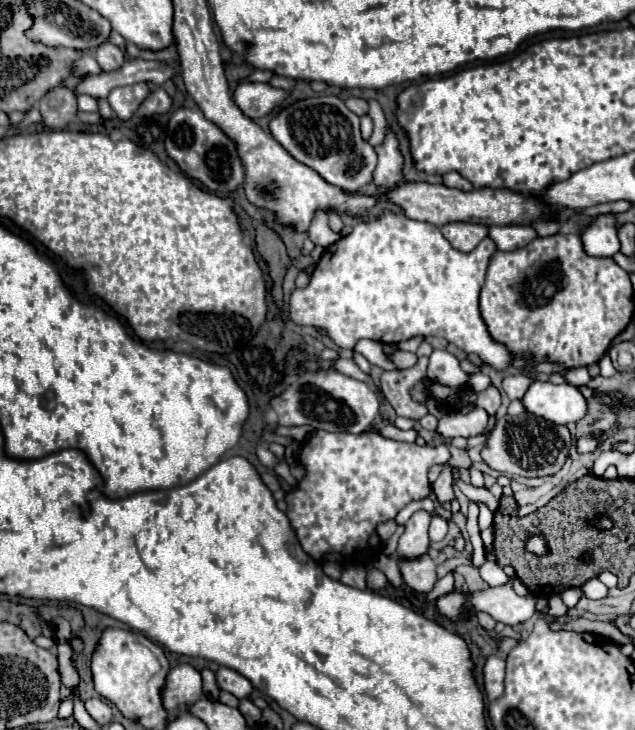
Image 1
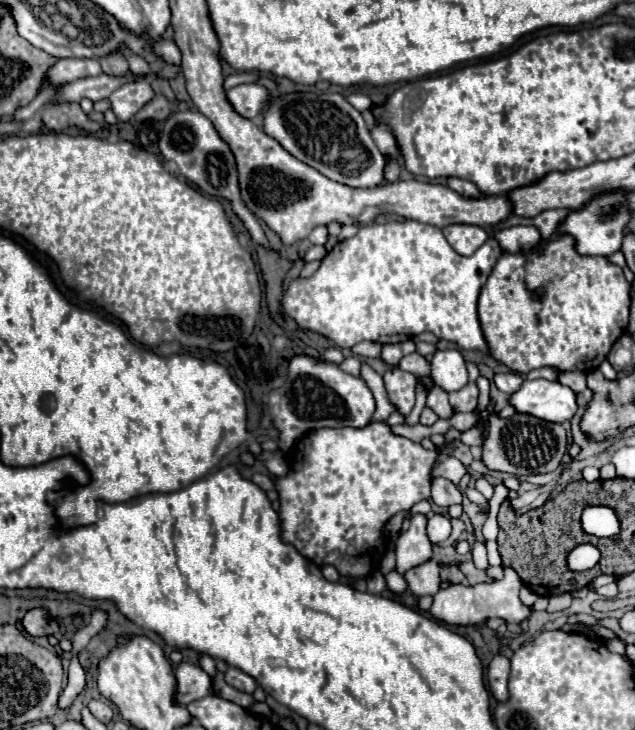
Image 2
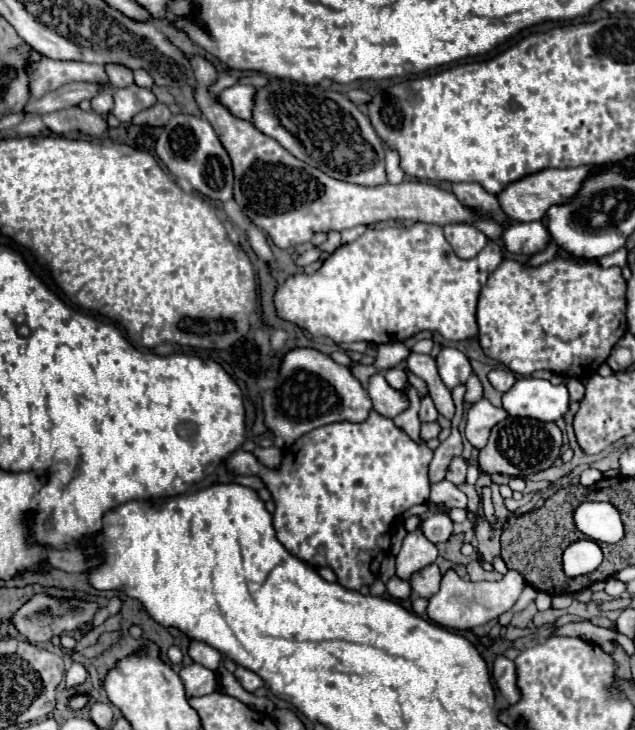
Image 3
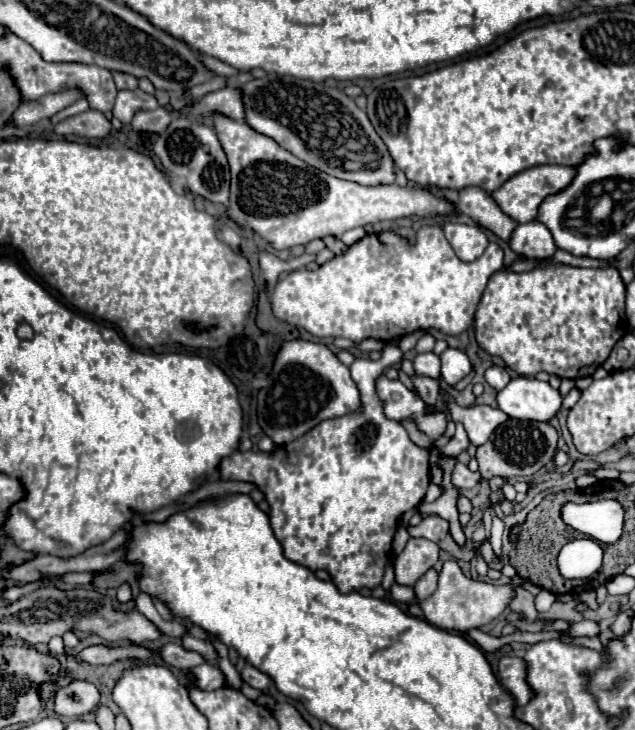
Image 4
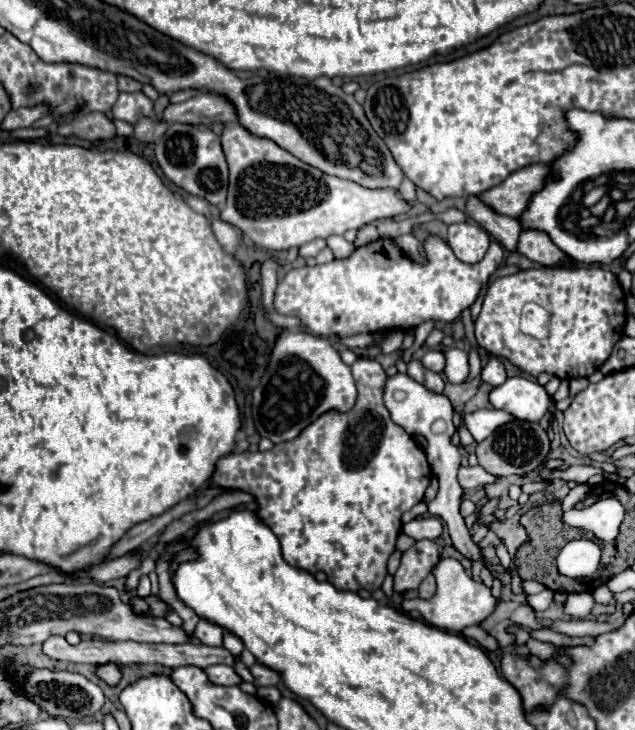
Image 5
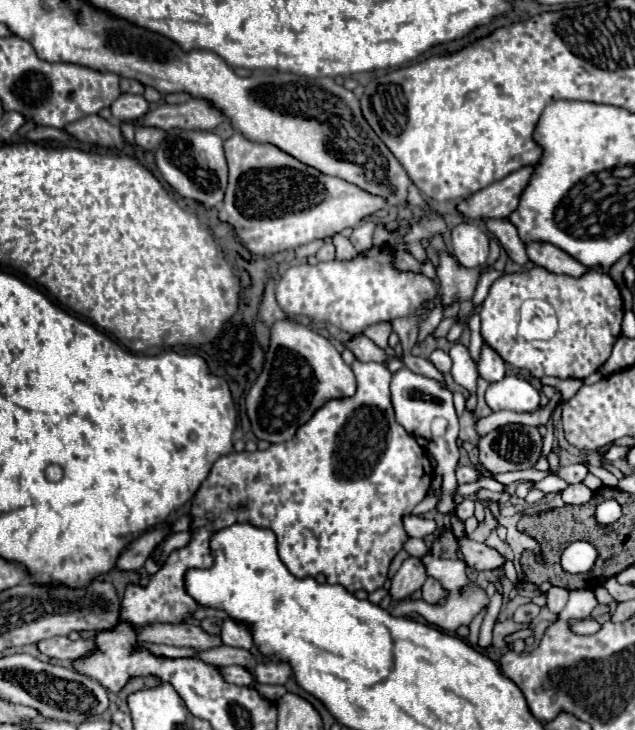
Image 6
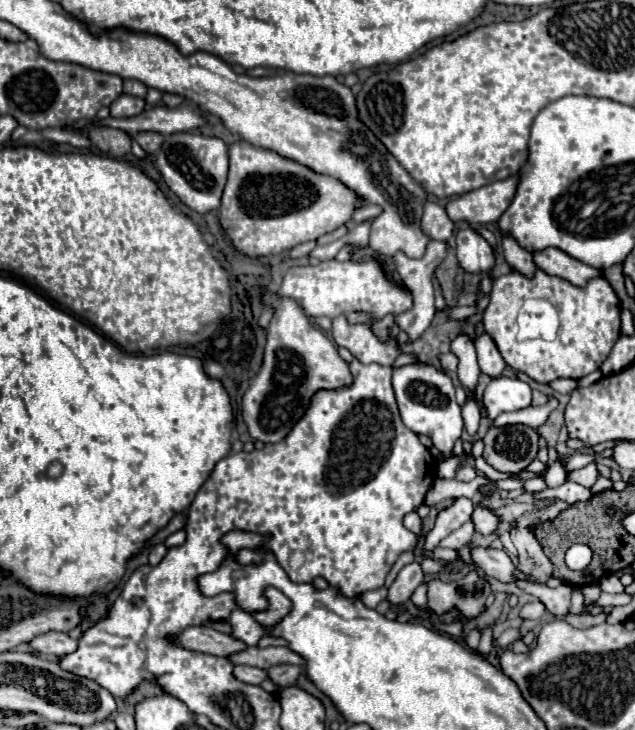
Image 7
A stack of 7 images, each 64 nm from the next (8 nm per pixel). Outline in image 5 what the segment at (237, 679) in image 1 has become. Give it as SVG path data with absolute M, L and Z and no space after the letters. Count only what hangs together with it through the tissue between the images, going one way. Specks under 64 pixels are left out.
M256 662L250 670L254 674L254 684L256 686L278 686L282 682L282 678L280 678L280 674L276 670L272 670L272 668L268 668L268 666L260 664L260 662Z

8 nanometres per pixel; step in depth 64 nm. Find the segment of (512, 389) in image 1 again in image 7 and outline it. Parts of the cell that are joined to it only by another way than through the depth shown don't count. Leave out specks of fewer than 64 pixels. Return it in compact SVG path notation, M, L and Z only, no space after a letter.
M482 332L476 340L476 352L478 352L478 364L480 364L480 370L484 374L488 374L490 378L496 378L500 376L500 372L506 368L506 362L496 346L496 342L492 340L492 336L488 332Z

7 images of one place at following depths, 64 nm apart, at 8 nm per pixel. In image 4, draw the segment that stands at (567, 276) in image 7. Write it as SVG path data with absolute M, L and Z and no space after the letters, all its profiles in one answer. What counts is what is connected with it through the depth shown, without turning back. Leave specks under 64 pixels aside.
M536 220L518 224L516 232L512 234L510 248L516 254L522 254L524 258L532 258L532 260L546 260L552 258L556 252L556 244L552 242L550 230Z

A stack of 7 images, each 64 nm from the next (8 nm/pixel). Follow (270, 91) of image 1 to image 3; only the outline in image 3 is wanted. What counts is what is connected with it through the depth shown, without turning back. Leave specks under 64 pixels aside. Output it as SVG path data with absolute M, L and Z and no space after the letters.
M234 84L226 90L222 90L216 100L226 106L236 118L242 120L250 120L252 118L252 98L254 98L254 86L242 86L242 84Z

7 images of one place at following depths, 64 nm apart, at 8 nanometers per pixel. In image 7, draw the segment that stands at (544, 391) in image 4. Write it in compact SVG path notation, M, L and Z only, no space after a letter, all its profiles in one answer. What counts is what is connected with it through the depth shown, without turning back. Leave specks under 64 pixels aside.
M492 378L482 394L482 404L488 412L489 426L498 414L528 408L532 390L518 378Z

